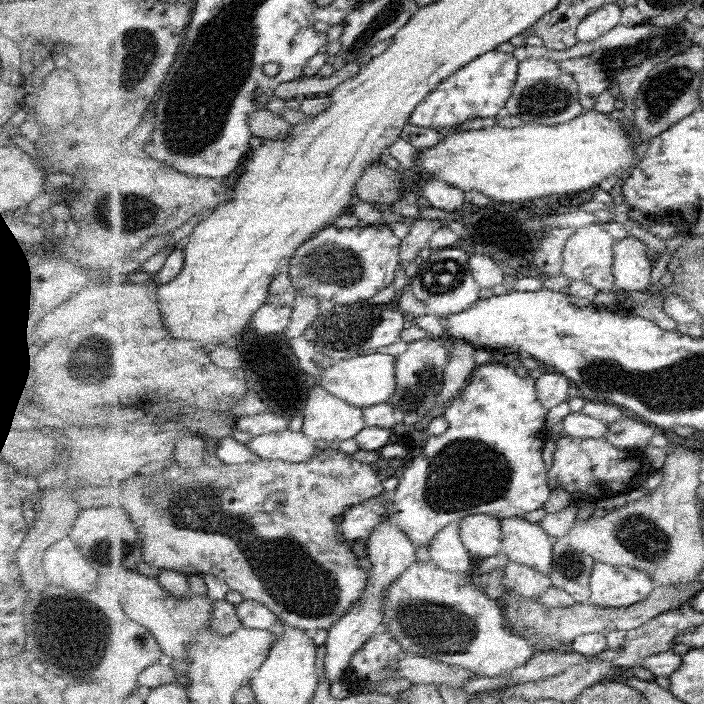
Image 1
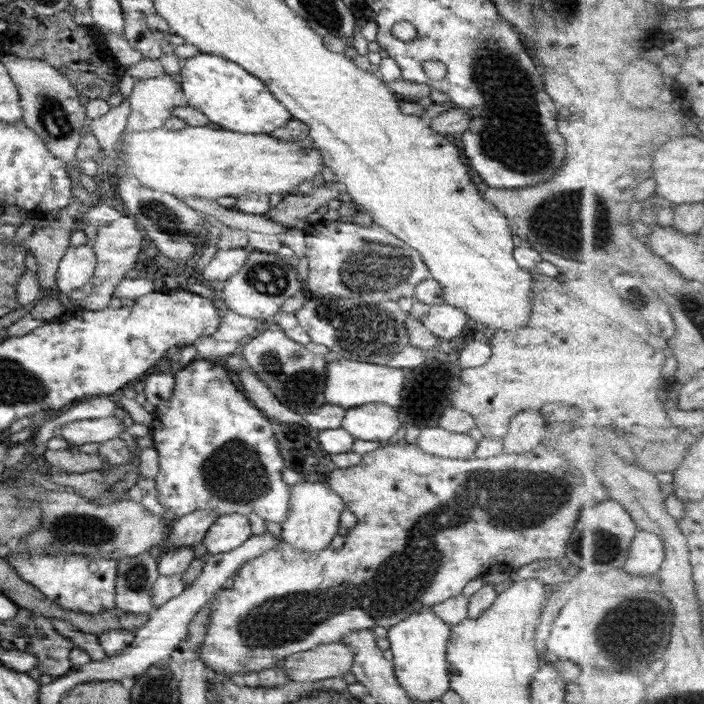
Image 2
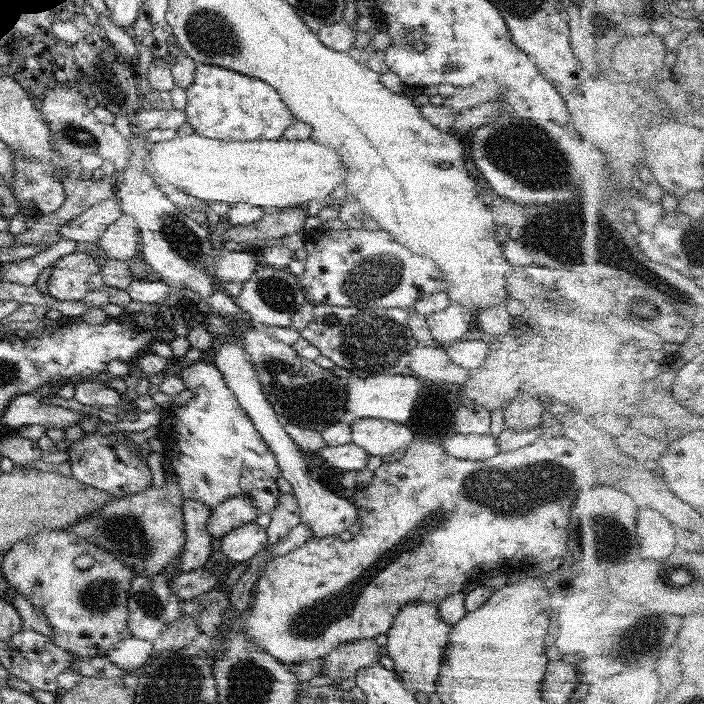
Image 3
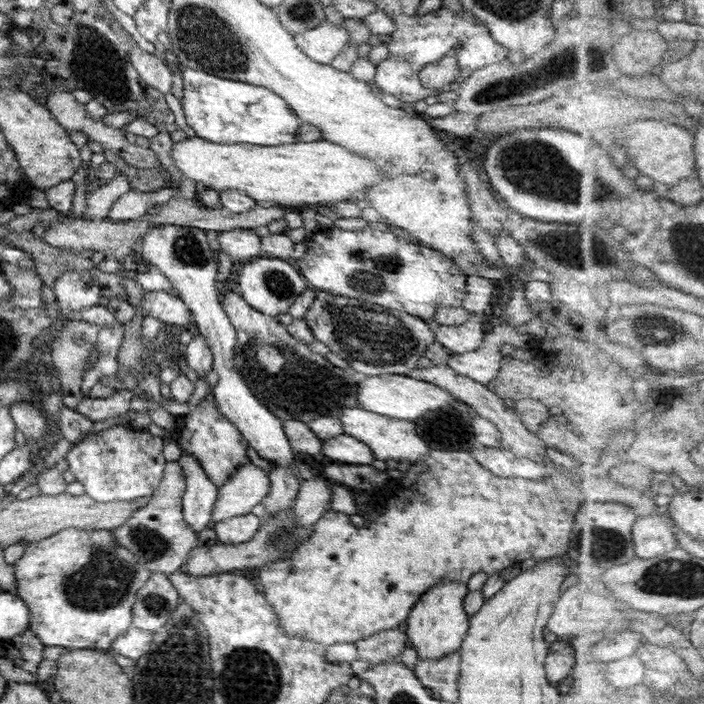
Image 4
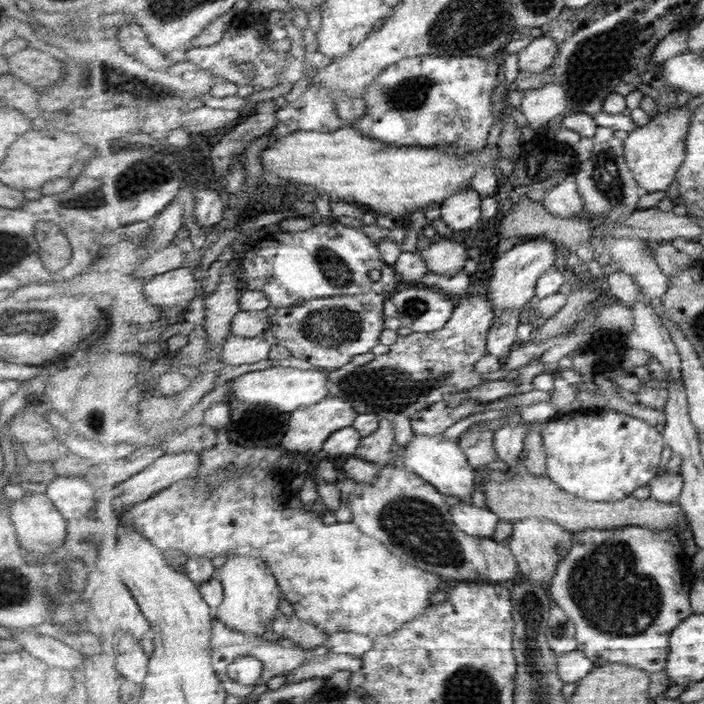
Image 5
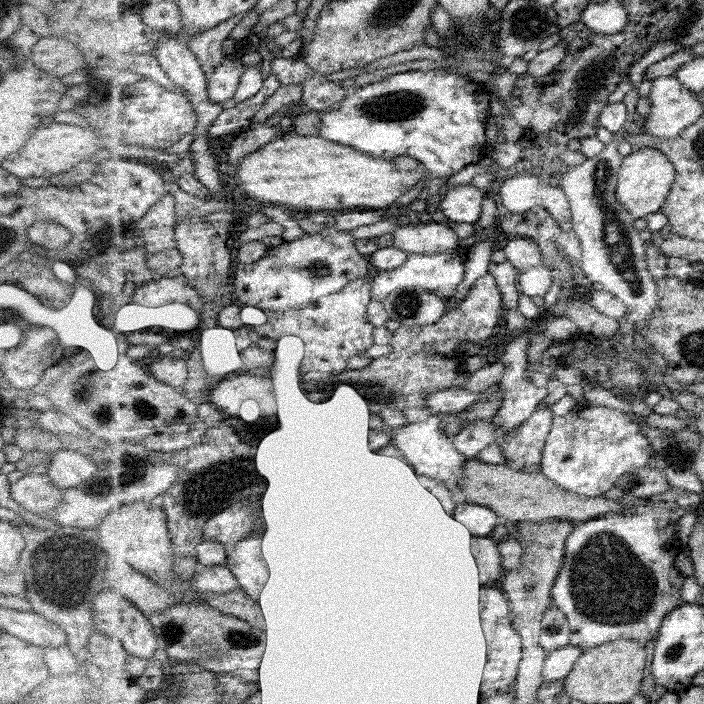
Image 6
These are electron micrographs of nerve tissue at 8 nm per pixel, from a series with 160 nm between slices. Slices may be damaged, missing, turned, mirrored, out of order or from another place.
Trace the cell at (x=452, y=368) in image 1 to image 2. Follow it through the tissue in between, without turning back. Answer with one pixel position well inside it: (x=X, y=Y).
(x=255, y=393)

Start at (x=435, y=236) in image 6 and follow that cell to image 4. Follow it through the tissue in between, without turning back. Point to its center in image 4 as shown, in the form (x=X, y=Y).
(x=240, y=245)

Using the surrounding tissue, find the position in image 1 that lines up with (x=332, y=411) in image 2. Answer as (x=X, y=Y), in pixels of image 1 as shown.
(x=371, y=411)

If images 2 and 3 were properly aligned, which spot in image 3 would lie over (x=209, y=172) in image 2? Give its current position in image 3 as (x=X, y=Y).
(x=207, y=178)

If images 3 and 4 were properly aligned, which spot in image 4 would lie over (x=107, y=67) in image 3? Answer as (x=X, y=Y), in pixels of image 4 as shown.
(x=100, y=56)

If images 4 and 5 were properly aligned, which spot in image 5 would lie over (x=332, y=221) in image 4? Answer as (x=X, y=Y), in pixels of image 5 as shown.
(x=369, y=222)

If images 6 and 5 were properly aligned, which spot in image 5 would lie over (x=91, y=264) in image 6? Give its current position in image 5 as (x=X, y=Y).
(x=92, y=270)

